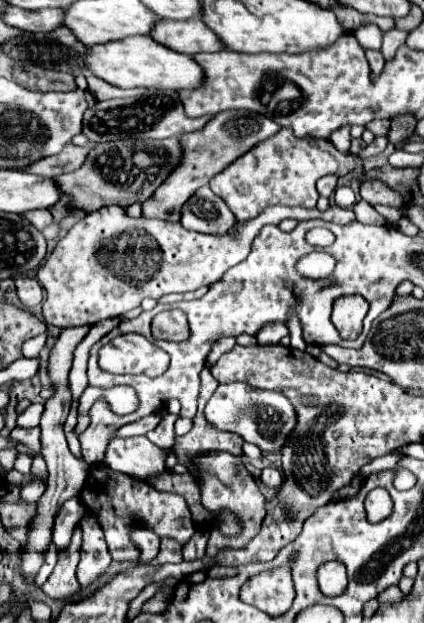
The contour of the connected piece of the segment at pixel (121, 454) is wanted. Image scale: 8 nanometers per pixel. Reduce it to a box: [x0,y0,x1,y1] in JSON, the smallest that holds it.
[104,436,164,480]

